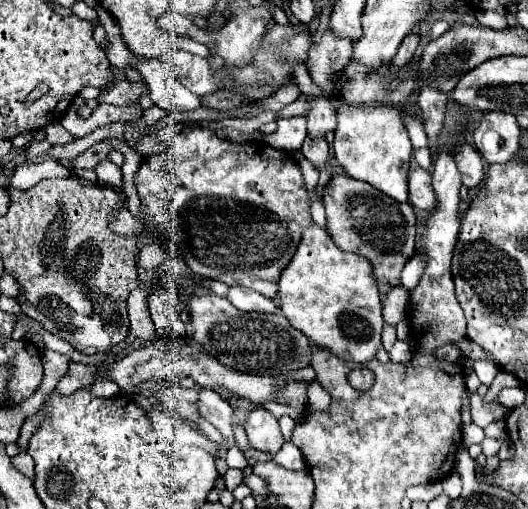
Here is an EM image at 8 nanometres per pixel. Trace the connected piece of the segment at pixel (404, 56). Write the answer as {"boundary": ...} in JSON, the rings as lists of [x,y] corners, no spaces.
{"boundary":[[[413,30],[413,32],[407,34],[405,40],[401,42],[399,52],[397,52],[397,56],[393,58],[393,66],[395,66],[395,68],[403,68],[403,66],[407,66],[407,64],[413,60],[417,46],[419,46],[419,34]]]}

